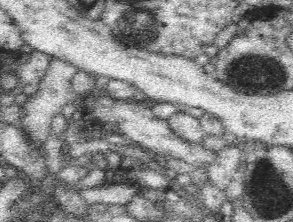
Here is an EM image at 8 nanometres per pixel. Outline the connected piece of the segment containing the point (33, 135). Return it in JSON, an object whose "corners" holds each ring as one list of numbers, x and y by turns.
{"corners":[[52,56,50,66,39,81,37,91,25,103,26,116,20,120,23,126,22,130,36,145,42,145,47,140,54,114,60,113,62,107,71,100,81,98,72,88,71,81,76,72,77,70,70,63]]}

